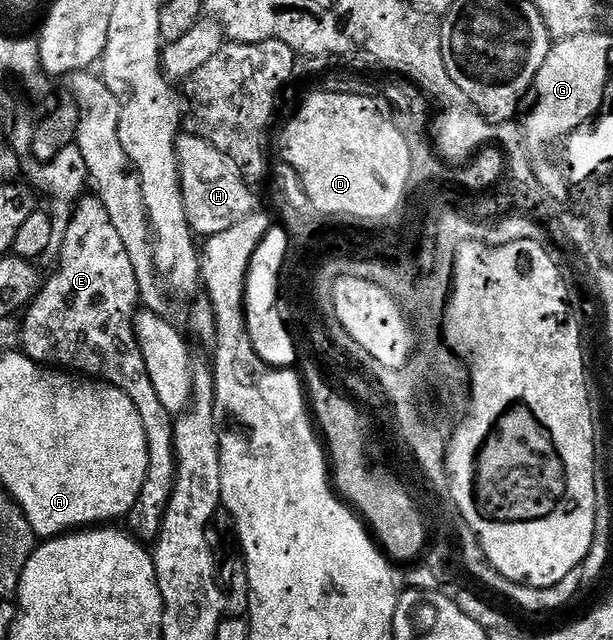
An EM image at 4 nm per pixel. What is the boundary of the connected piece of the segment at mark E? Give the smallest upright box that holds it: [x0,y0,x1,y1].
[20,194,176,542]

